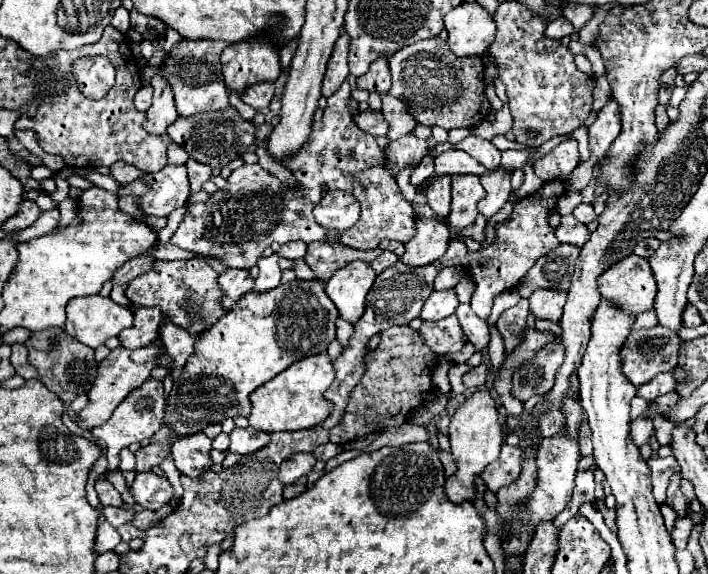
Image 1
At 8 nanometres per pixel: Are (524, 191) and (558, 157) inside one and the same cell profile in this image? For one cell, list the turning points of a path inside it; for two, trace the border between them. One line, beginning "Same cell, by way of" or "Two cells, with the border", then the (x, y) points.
Two cells, with the border (533, 161), (534, 173), (541, 179), (542, 184)

